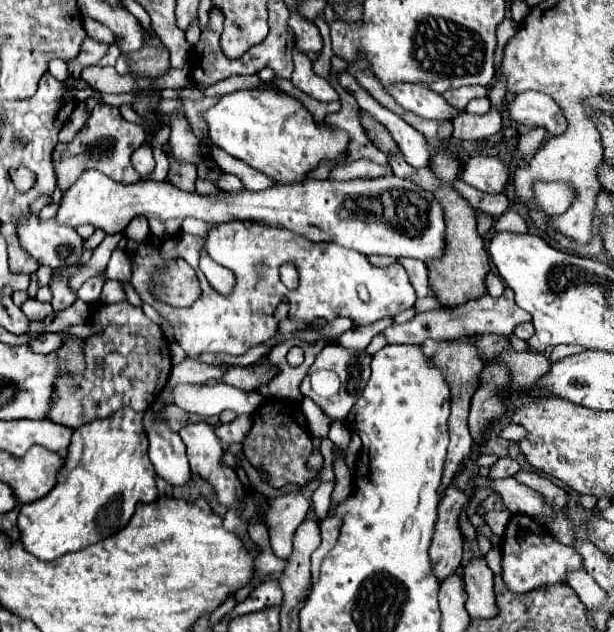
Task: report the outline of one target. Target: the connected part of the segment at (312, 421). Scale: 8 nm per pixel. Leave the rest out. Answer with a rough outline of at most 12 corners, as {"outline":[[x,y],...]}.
{"outline":[[311,398],[301,400],[311,434],[325,438],[331,420]]}

